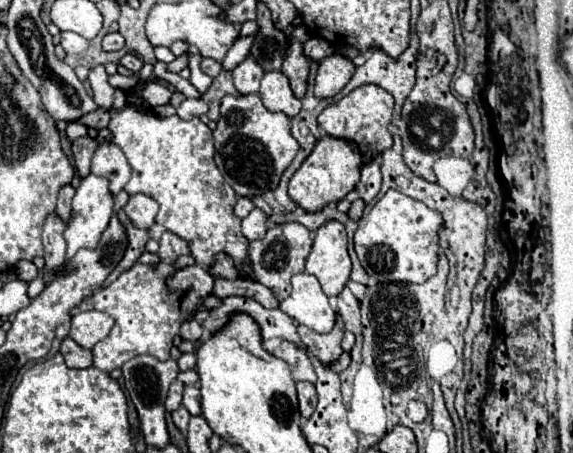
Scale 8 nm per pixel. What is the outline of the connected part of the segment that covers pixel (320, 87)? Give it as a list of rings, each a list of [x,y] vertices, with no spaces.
[[[332,54],[324,60],[320,60],[320,68],[316,74],[316,84],[314,84],[314,94],[318,98],[328,98],[338,94],[354,74],[354,62],[348,60],[346,56]]]

